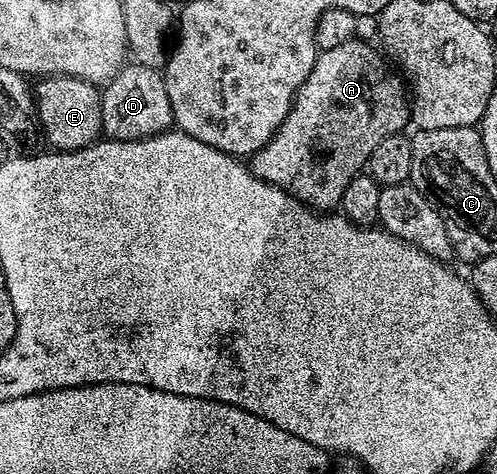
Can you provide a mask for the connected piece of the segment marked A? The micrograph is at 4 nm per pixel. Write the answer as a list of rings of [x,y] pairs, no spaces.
[[[355,37],[336,49],[319,50],[312,73],[308,73],[304,85],[300,85],[288,117],[284,117],[280,129],[276,129],[276,133],[252,157],[255,175],[262,176],[281,191],[287,191],[307,207],[337,208],[344,197],[344,189],[369,164],[372,149],[376,149],[384,137],[405,132],[406,123],[408,127],[411,122],[412,107],[403,80],[386,68],[385,61],[370,46],[367,40]]]

